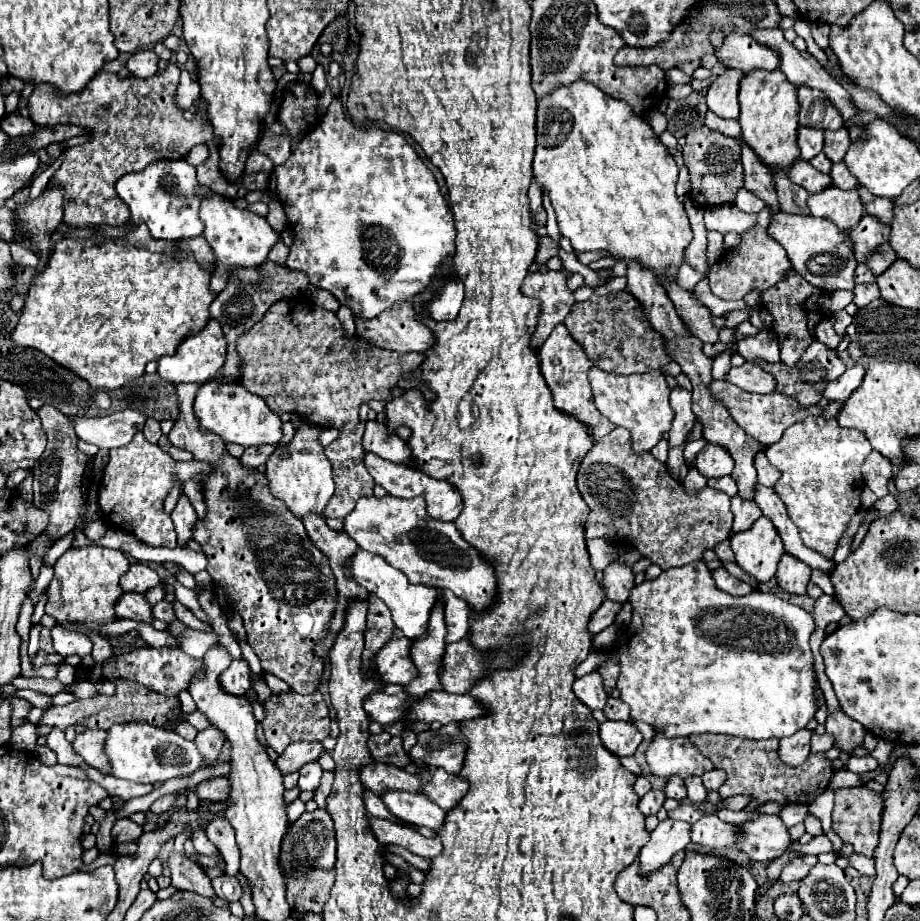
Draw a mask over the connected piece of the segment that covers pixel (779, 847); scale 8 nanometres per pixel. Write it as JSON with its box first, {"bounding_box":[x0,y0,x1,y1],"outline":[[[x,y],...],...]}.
{"bounding_box":[741,816,793,862],"outline":[[[759,816],[757,820],[741,824],[745,840],[743,840],[743,852],[751,860],[759,862],[773,862],[781,854],[787,852],[789,844],[793,844],[793,838],[789,836],[787,826],[779,816]]]}

